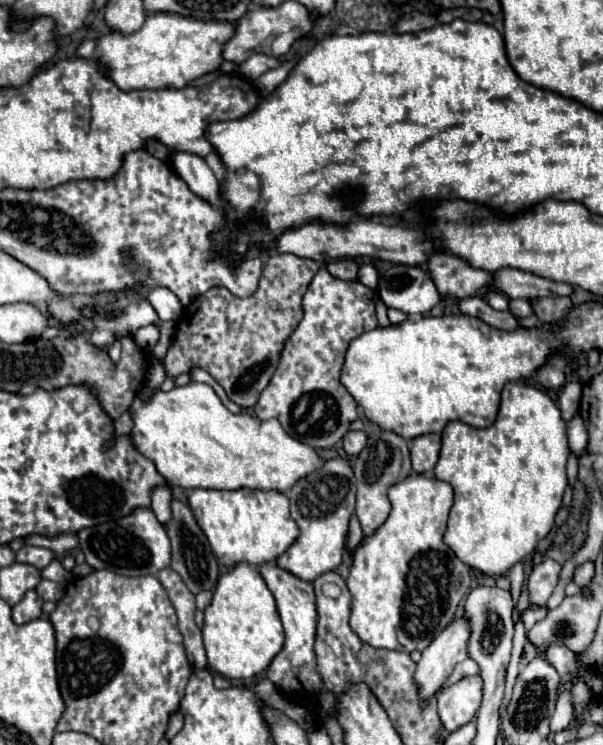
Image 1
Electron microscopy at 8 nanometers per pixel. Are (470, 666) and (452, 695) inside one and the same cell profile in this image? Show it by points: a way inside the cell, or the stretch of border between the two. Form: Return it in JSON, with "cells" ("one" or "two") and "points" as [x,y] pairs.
{"cells":"two","points":[[444,687],[450,686],[452,683],[458,682],[459,680],[466,678],[467,676],[480,675]]}

